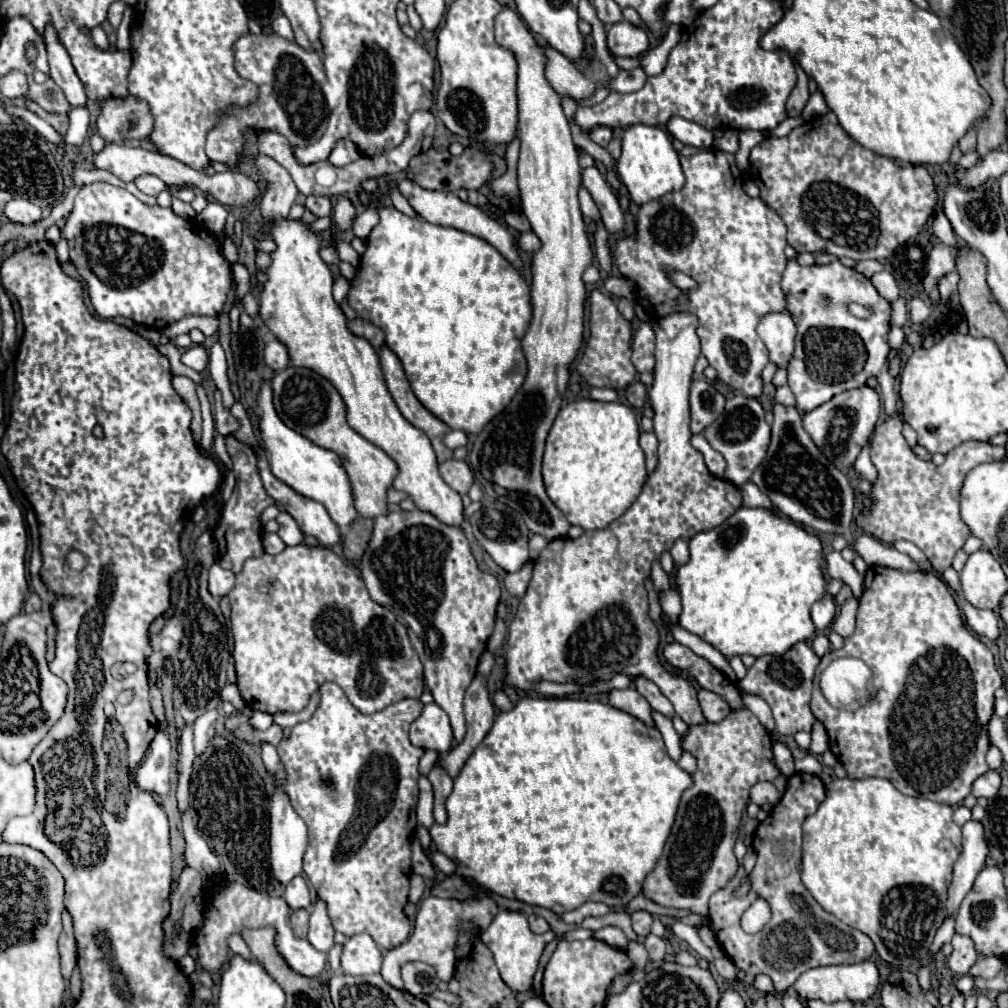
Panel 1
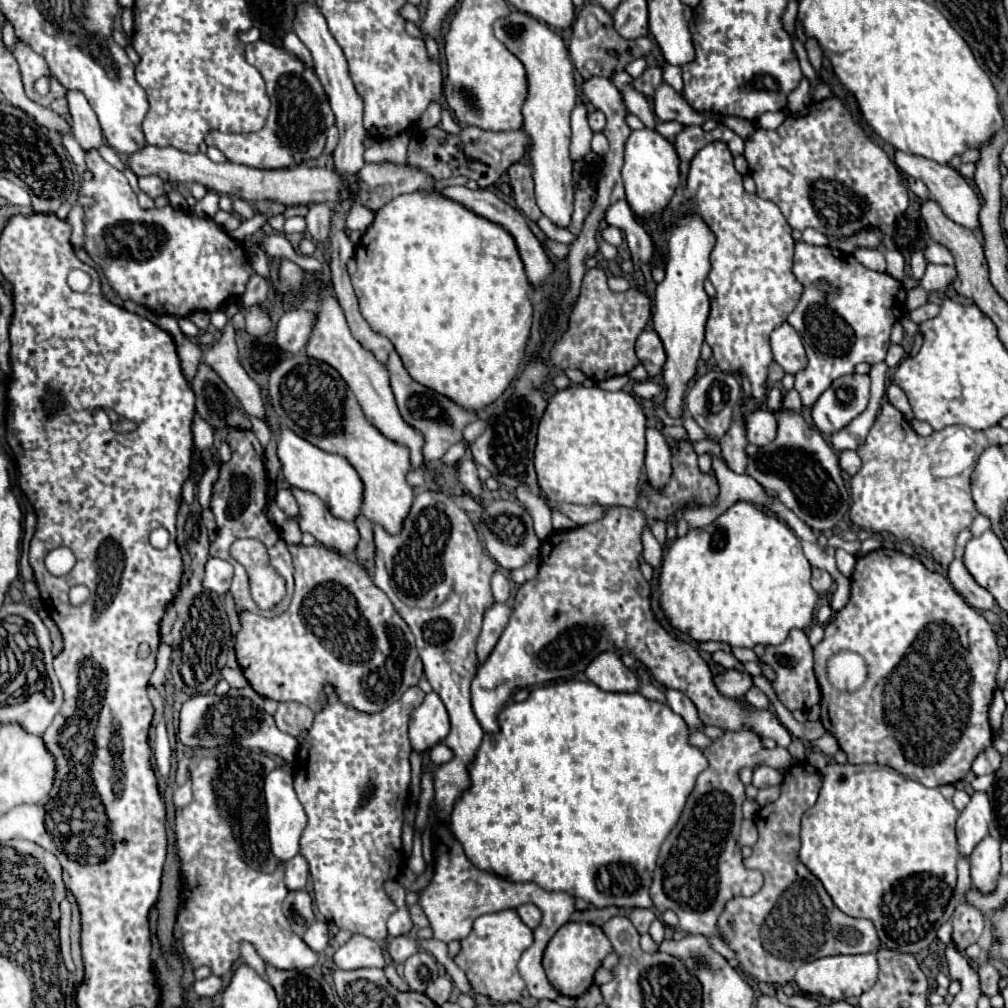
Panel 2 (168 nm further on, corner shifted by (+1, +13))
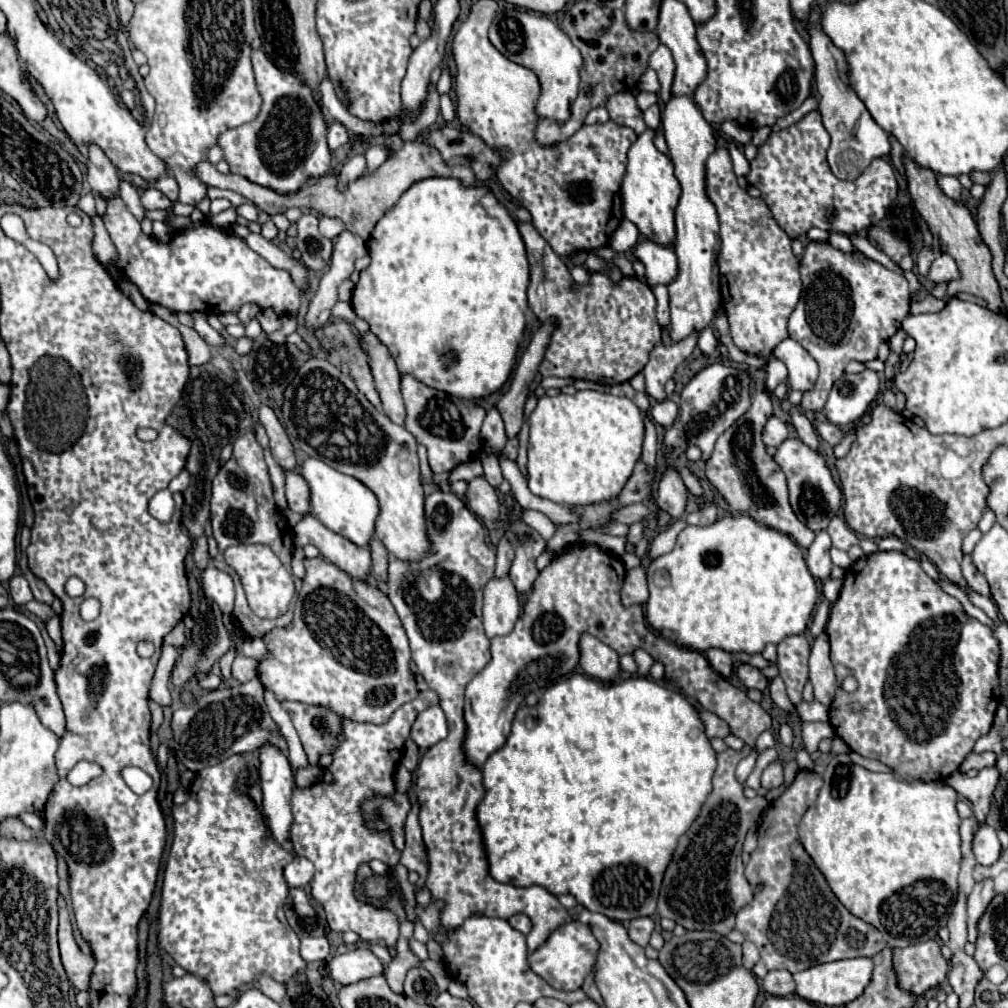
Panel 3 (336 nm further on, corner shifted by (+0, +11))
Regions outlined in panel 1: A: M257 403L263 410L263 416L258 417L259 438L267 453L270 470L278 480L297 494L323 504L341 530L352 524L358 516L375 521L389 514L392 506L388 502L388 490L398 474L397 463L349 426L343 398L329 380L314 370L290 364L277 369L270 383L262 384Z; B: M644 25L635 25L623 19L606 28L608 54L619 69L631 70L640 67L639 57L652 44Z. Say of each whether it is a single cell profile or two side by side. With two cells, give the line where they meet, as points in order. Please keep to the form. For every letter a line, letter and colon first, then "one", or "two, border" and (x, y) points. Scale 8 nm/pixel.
A: two, border (270, 383), (271, 400), (278, 417), (292, 430), (332, 451), (342, 462), (358, 515)
B: two, border (608, 51), (617, 55), (638, 58)

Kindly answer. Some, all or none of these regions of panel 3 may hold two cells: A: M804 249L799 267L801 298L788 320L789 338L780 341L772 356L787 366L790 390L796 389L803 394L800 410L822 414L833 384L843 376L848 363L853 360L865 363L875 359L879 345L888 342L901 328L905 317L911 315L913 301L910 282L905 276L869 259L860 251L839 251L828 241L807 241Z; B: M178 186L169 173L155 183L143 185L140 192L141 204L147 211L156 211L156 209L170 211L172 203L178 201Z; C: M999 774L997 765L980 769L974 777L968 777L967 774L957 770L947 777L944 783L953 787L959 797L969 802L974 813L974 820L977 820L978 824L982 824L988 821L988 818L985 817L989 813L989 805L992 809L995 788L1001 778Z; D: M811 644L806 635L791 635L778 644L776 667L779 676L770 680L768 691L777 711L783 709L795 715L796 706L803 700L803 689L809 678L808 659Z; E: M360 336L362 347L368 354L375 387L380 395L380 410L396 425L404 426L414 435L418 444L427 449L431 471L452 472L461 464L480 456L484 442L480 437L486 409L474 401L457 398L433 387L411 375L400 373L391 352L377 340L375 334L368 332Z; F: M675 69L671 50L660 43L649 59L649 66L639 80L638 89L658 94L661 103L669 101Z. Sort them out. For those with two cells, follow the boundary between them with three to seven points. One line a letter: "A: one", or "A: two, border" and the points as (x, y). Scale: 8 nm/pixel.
A: two, border (789, 338), (796, 340), (818, 366), (818, 374), (813, 388), (802, 393)
B: two, border (141, 191), (149, 187), (158, 188), (172, 202)
C: one
D: two, border (780, 675), (788, 698), (796, 705)
E: two, border (402, 374), (400, 392), (405, 409), (404, 425)
F: two, border (648, 67), (658, 78), (660, 85), (658, 93)

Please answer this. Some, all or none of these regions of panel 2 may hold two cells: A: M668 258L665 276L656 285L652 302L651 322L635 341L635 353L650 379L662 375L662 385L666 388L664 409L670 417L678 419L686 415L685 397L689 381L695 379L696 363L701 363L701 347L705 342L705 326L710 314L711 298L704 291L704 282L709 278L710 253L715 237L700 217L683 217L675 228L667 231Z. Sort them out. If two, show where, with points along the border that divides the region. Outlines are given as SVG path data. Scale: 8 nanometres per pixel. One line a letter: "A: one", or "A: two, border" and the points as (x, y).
A: two, border (650, 325), (657, 334), (665, 354), (665, 360), (661, 366), (661, 374)

